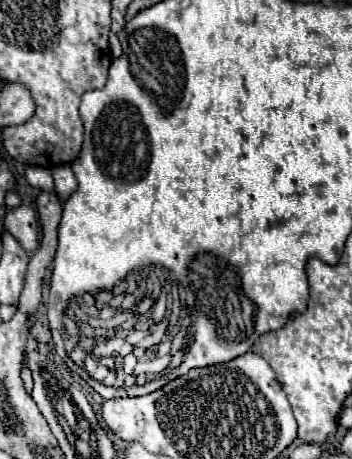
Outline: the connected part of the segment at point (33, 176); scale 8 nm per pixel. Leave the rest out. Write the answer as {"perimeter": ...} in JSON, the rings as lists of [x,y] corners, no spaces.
{"perimeter":[[[29,165],[25,170],[25,177],[33,187],[45,191],[53,191],[54,189],[54,181],[49,168]]]}

